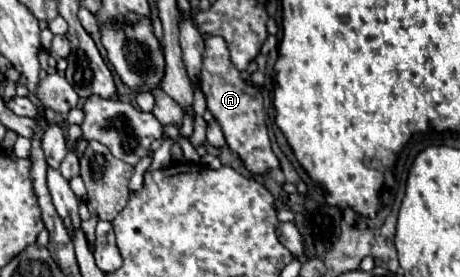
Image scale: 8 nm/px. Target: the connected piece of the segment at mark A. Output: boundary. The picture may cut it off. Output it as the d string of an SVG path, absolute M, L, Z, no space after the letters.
M210 36L206 40L206 50L204 50L204 60L202 60L202 92L208 102L208 110L214 114L216 122L220 124L226 144L232 152L240 156L244 166L252 174L268 174L274 168L280 168L278 158L272 152L270 138L268 138L268 128L266 128L266 116L264 116L264 106L262 106L262 94L260 88L252 86L244 78L240 78L240 70L234 68L230 62L230 52L226 46L226 40L220 36Z

